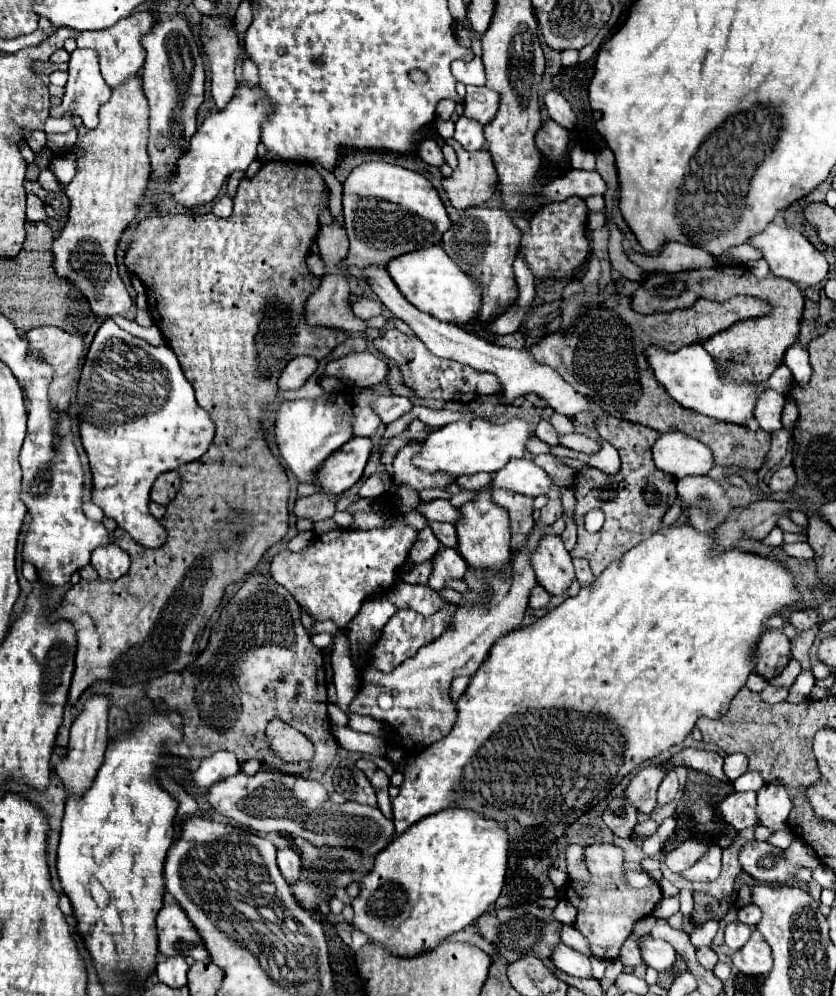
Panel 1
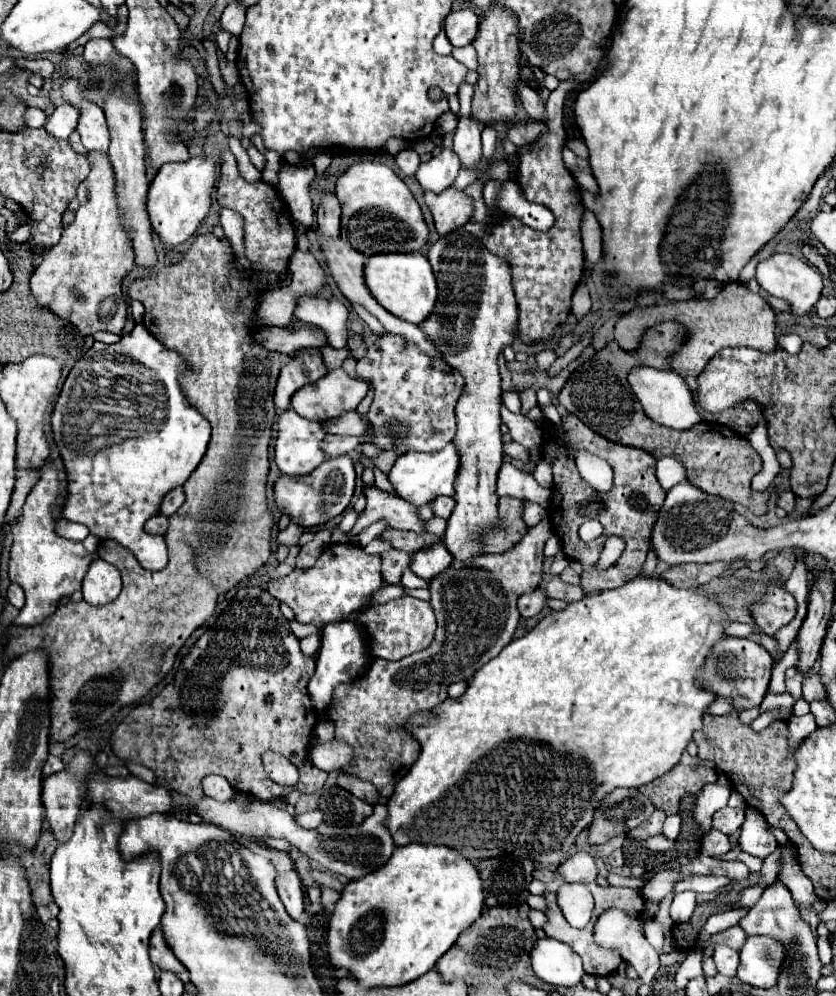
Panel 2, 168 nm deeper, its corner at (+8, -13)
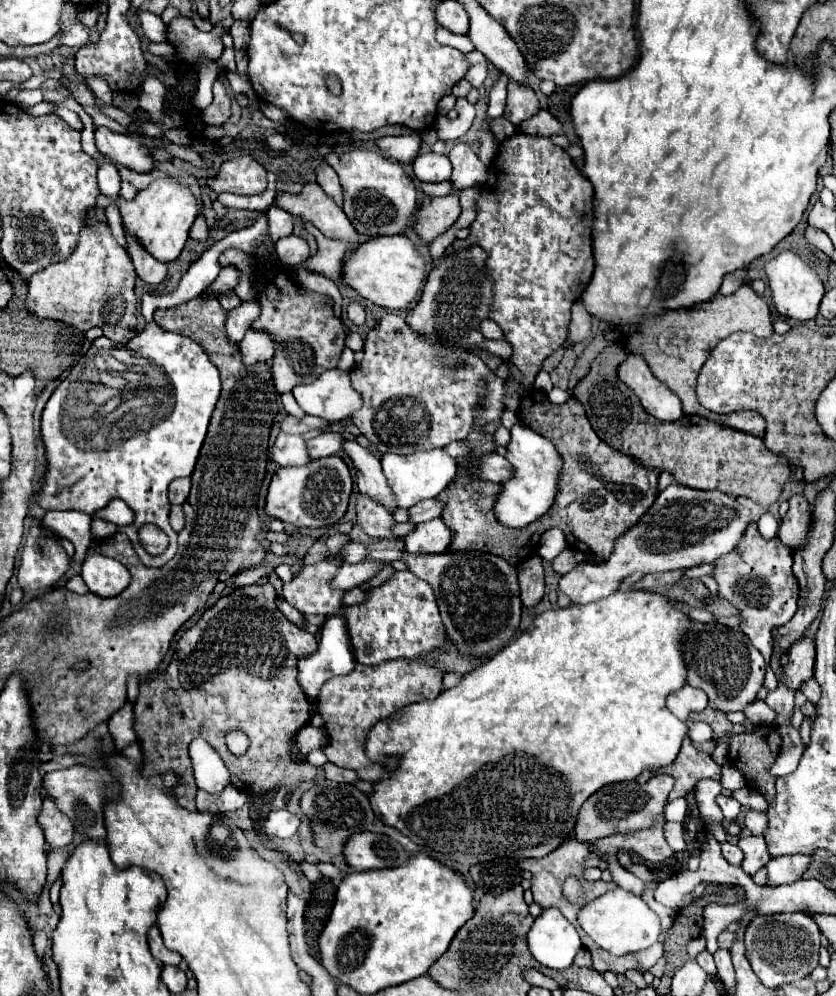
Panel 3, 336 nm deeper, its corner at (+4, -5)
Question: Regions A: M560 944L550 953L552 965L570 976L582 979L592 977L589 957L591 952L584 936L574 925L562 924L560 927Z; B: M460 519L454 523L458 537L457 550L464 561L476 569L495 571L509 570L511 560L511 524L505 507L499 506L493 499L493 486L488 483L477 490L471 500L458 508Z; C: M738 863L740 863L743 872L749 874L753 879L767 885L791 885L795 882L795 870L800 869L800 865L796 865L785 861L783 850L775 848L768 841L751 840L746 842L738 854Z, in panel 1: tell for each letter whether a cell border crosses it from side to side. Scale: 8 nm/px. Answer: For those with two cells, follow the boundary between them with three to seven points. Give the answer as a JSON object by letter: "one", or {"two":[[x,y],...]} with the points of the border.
{"A":{"two":[[561,942],[563,941],[589,956]]},"B":"one","C":"one"}

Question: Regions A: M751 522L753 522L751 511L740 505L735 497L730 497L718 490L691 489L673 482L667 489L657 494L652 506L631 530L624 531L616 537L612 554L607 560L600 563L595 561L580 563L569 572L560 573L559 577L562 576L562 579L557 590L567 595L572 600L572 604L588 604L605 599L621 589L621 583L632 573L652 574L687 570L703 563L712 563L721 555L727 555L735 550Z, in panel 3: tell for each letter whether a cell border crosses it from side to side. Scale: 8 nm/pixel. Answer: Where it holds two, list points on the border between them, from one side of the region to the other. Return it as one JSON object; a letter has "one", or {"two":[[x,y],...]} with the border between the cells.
{"A":"one"}

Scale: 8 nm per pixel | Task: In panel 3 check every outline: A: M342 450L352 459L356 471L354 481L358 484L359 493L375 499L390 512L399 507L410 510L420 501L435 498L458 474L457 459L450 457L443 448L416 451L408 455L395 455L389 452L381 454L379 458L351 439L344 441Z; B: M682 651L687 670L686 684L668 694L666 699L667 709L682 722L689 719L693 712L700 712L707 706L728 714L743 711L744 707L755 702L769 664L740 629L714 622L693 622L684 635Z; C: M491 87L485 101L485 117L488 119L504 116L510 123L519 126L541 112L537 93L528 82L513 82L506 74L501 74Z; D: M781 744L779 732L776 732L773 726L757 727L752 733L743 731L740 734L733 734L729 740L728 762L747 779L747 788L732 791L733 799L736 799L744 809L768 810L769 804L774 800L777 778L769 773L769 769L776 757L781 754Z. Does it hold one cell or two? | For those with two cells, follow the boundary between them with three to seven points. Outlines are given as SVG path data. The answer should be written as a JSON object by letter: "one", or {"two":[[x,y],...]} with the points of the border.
{"A":{"two":[[381,458],[381,470],[397,507]]},"B":{"two":[[686,684],[699,688],[707,697],[708,705]]},"C":{"two":[[509,80],[506,84],[503,115]]},"D":{"two":[[747,788],[750,787],[757,790],[769,803]]}}

